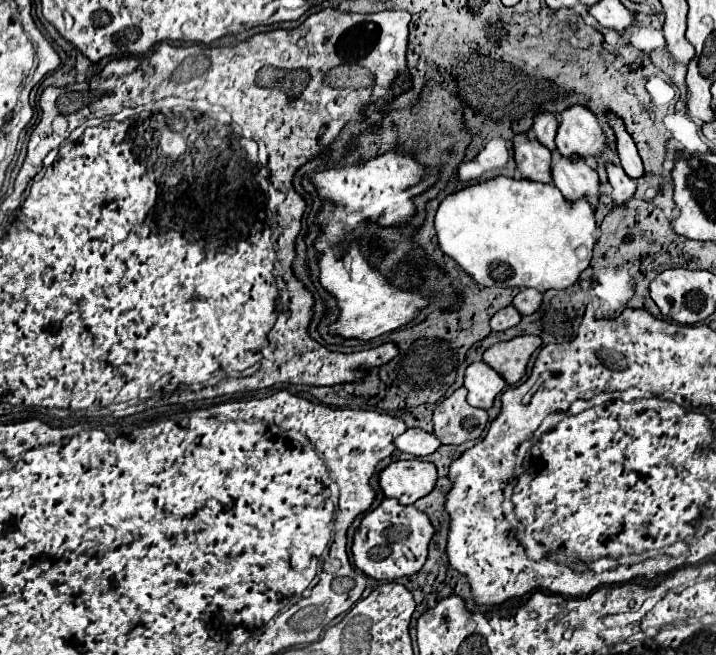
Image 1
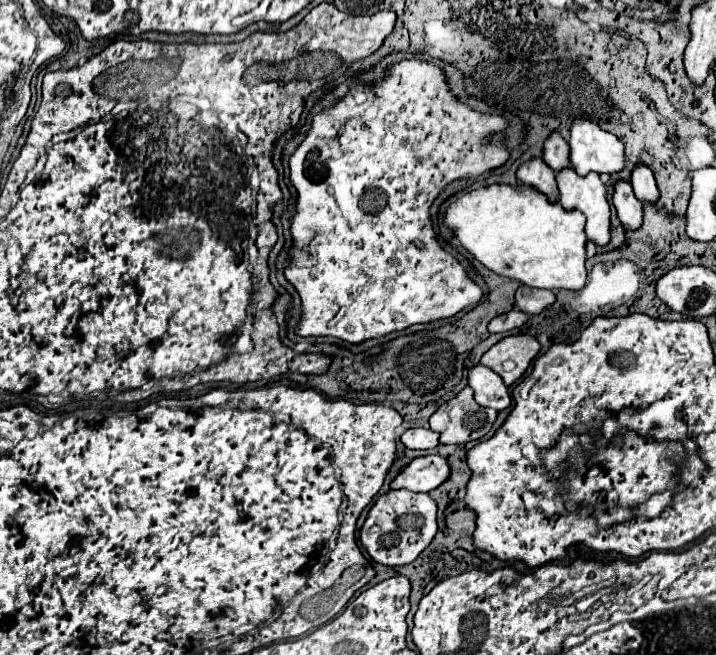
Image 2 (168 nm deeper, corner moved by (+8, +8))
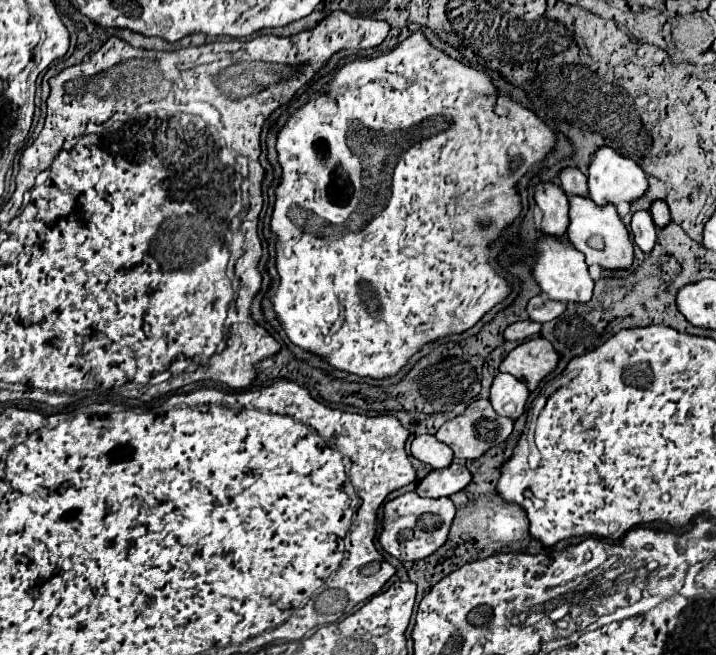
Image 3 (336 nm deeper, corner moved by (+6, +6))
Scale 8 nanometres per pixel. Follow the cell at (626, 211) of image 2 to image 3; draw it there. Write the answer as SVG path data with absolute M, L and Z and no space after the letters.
M638 210L632 214L632 222L630 222L630 232L634 238L634 244L648 254L656 242L656 226L652 222L652 216L648 210Z

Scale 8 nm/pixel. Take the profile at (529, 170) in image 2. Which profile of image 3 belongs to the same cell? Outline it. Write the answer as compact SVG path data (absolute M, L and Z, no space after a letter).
M538 182L534 186L534 200L544 212L542 230L552 236L566 236L568 228L568 196L552 182Z

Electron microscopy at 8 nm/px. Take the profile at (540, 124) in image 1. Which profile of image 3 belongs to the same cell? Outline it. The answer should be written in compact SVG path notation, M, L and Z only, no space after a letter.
M570 166L570 168L562 168L560 170L560 182L562 182L562 190L572 196L572 194L588 194L588 188L586 188L586 176L580 168L576 166Z

